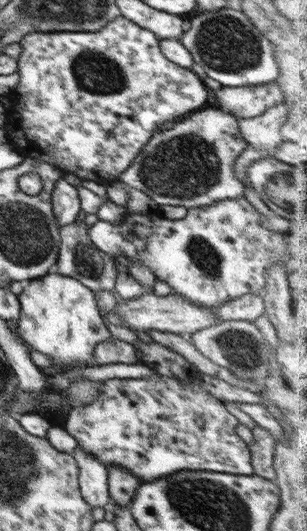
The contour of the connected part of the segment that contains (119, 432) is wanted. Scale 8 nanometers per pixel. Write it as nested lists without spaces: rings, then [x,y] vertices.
[[[151,376],[150,378],[140,378],[140,379],[107,379],[103,382],[103,389],[99,397],[91,404],[83,406],[81,409],[70,410],[68,417],[66,419],[66,425],[64,429],[76,439],[78,445],[84,448],[86,454],[90,454],[90,457],[96,458],[96,460],[102,462],[106,467],[112,466],[122,466],[126,470],[130,470],[134,476],[141,479],[144,482],[154,481],[158,477],[164,477],[164,475],[170,475],[174,471],[180,471],[180,469],[204,469],[204,471],[216,471],[216,473],[230,473],[232,475],[252,475],[254,473],[251,451],[249,445],[238,437],[238,432],[236,432],[236,425],[238,425],[238,419],[230,414],[228,410],[225,409],[225,403],[213,397],[210,392],[206,391],[202,387],[201,379],[198,381],[192,381],[194,385],[194,393],[188,393],[188,399],[184,401],[184,381],[176,381],[174,376],[160,377]]]

